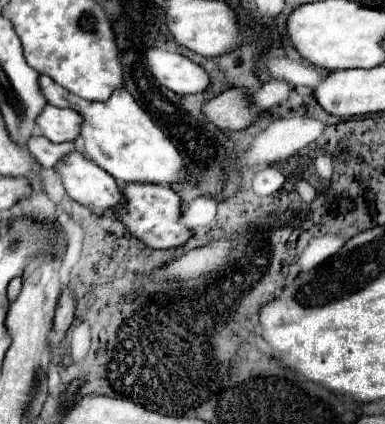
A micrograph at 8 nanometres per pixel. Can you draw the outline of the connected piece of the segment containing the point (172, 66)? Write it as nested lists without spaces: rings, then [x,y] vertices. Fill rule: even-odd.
[[[150,48],[146,52],[146,64],[160,84],[180,96],[200,94],[210,86],[208,72],[178,52]]]

